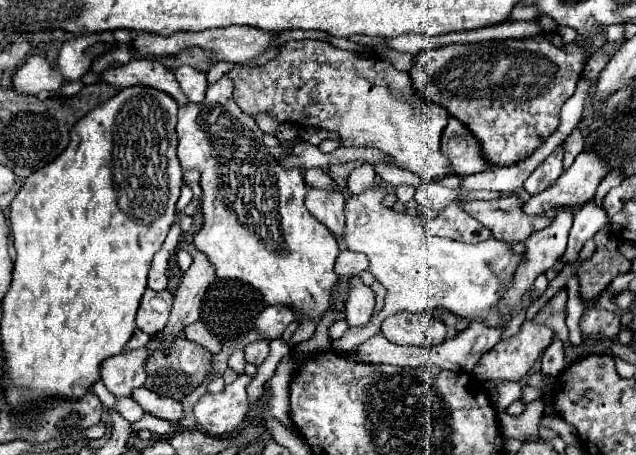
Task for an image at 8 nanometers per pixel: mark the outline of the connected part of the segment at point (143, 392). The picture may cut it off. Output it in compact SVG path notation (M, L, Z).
M139 387L137 391L131 393L131 397L151 415L159 417L159 419L167 419L167 421L181 421L183 419L183 405L181 401L175 401L171 397L165 395L157 395L145 387Z

